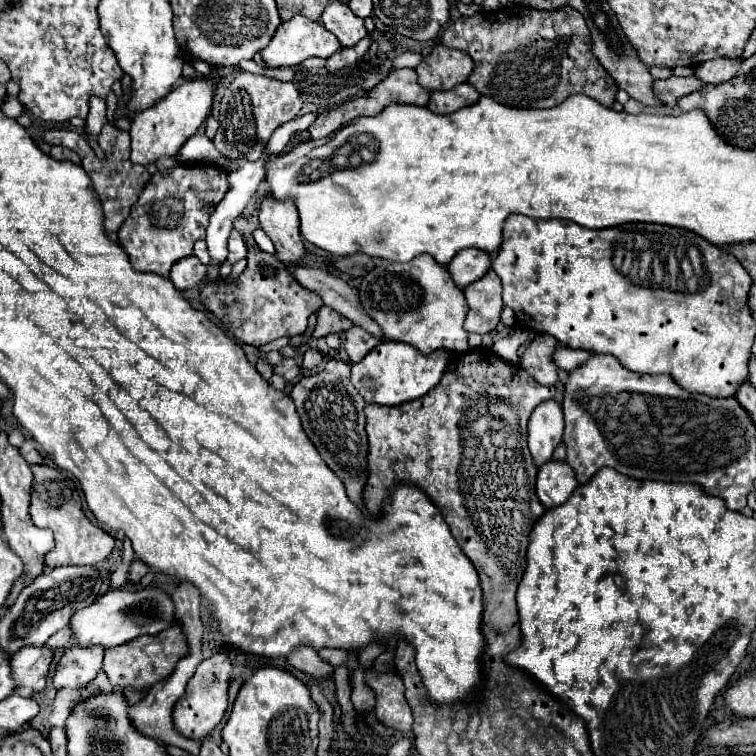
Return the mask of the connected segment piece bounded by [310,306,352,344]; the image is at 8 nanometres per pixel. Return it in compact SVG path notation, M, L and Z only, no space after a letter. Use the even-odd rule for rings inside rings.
M322 306L318 312L316 312L316 328L312 332L310 342L316 342L318 338L322 336L328 336L332 332L344 332L352 326L352 322L348 318L344 318L342 314L338 314L336 310L328 308L328 306Z

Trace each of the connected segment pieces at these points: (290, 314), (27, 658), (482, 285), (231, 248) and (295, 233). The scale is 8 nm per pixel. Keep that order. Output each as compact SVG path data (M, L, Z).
M248 246L246 260L248 266L234 284L226 284L220 280L202 286L200 298L204 306L242 344L264 346L280 336L292 338L296 334L304 334L308 328L308 316L322 306L318 294L300 286L274 254L268 254L258 246Z
M26 648L18 650L14 658L10 658L12 680L18 688L30 688L32 692L42 692L46 686L46 674L52 662L52 652L48 648Z
M488 270L480 280L466 286L466 302L470 306L464 320L466 332L478 332L488 338L488 332L498 326L502 304L502 286L494 270Z
M232 230L230 238L228 238L228 258L226 258L226 262L236 264L244 256L246 256L246 242L244 242L244 238L236 230Z
M270 196L260 206L260 226L276 246L276 256L286 266L300 266L306 262L306 248L298 226L298 210L292 202L278 202Z

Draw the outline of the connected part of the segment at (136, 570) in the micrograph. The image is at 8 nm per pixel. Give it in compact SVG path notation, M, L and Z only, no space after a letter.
M134 560L132 564L130 564L130 580L128 582L140 582L142 580L142 576L146 576L148 574L148 566L142 562L142 560Z

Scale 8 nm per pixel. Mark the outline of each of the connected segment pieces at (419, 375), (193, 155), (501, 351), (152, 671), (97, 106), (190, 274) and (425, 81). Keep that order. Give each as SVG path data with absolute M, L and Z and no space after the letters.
M380 342L360 362L352 364L352 384L366 398L366 402L376 402L382 406L404 404L424 396L440 382L450 356L450 350L434 350L426 356L404 342Z
M194 134L194 138L190 138L190 142L186 142L186 146L182 146L182 156L176 158L180 164L188 164L188 162L206 162L206 164L214 164L220 166L227 171L237 170L239 168L238 160L231 160L224 157L220 152L216 152L212 140L204 134Z
M516 330L510 338L496 340L494 346L492 346L492 350L494 350L504 362L518 364L518 362L520 362L520 356L518 356L520 342L526 342L526 330Z
M170 624L162 634L144 634L140 638L134 638L126 644L120 644L116 648L106 650L104 654L104 672L114 688L126 688L132 686L136 690L150 688L154 682L164 680L176 666L176 660L186 654L186 638L182 630L174 624Z
M98 96L92 98L90 102L90 114L86 118L86 138L92 138L92 140L98 140L102 128L108 124L108 118L106 118L106 102Z
M190 256L182 262L176 262L170 270L170 280L178 290L188 290L194 286L200 286L206 278L206 266L198 262L198 258Z
M442 42L434 44L432 52L416 66L418 82L426 90L450 90L470 76L474 62L468 54L452 50Z

